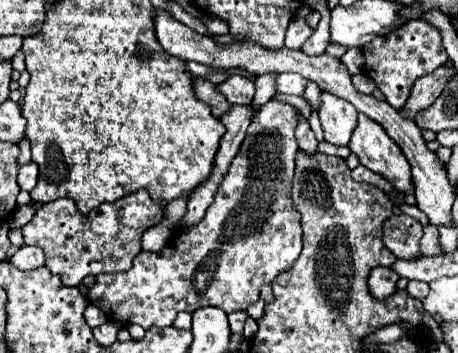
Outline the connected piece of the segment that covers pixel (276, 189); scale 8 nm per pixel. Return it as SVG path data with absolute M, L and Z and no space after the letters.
M269 100L261 106L205 218L197 226L173 236L163 250L139 252L127 272L95 276L95 284L87 288L89 304L97 306L109 320L139 324L145 330L151 326L171 326L179 312L195 312L203 306L217 306L225 312L247 310L247 306L259 298L259 288L271 284L279 272L289 270L301 254L303 232L299 212L291 202L291 180L297 154L295 128L299 118L301 112L295 106L279 100Z

